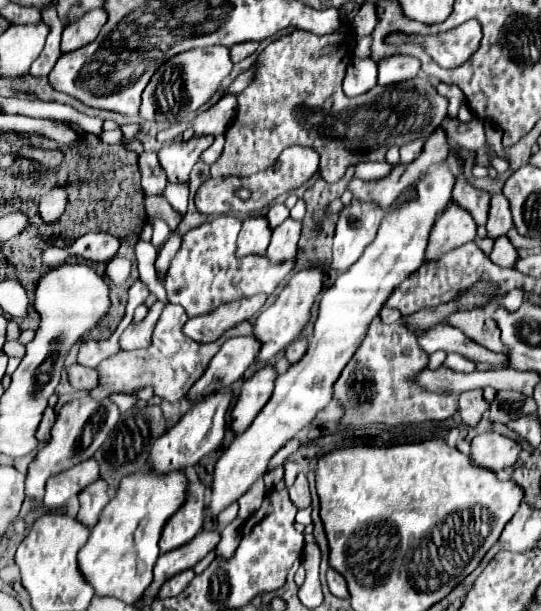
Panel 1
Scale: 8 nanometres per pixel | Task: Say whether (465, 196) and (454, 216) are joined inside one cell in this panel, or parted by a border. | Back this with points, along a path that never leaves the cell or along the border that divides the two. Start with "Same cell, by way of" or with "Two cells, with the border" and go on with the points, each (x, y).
Two cells, with the border (452, 203), (460, 205), (463, 209), (465, 209), (466, 212), (469, 212), (470, 216), (473, 218), (473, 221), (475, 221), (475, 225), (477, 227)

